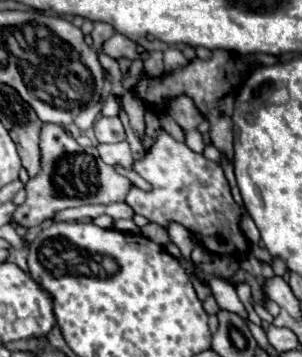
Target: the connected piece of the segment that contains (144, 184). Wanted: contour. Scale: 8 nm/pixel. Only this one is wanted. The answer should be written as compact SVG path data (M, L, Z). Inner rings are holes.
M116 165L115 169L118 173L129 178L132 184L136 185L137 187L140 187L145 191L151 189L151 185L147 181L145 181L140 175L138 175L134 170L126 170L120 165Z

